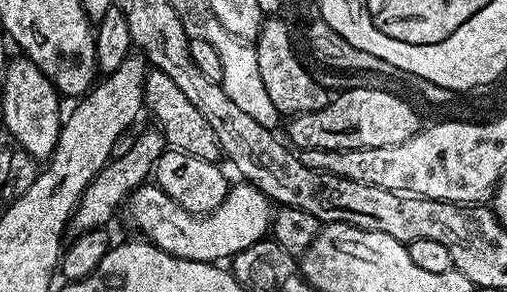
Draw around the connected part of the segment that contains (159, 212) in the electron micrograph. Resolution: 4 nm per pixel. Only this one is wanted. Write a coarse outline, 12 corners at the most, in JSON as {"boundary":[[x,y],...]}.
{"boundary":[[153,181],[125,211],[141,238],[201,263],[267,238],[272,200],[245,181],[207,215]]}

